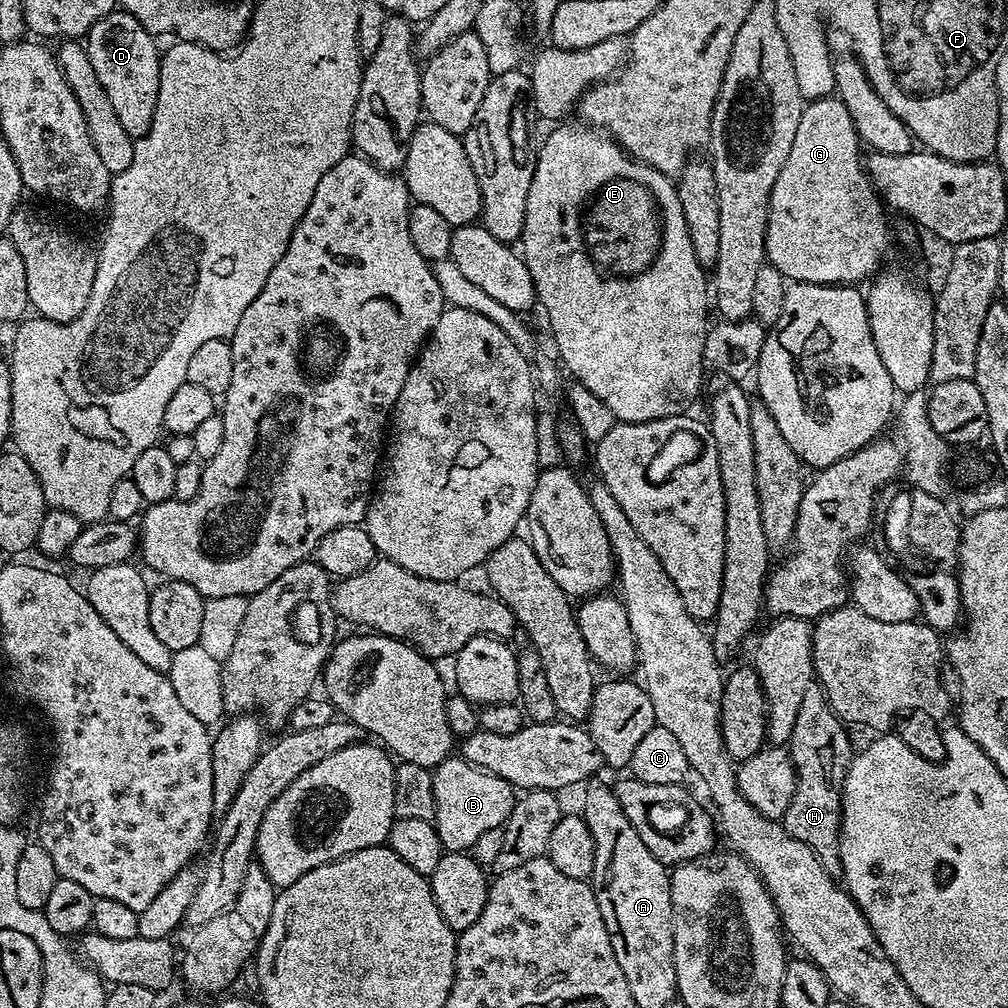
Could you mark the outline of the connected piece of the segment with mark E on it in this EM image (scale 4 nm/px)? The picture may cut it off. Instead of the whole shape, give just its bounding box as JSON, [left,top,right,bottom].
[522,122,710,424]

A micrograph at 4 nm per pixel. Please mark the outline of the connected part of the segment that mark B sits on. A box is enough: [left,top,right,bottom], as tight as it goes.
[432,754,518,852]

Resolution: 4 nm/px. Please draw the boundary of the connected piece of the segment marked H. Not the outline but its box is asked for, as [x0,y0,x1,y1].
[782,682,854,878]

